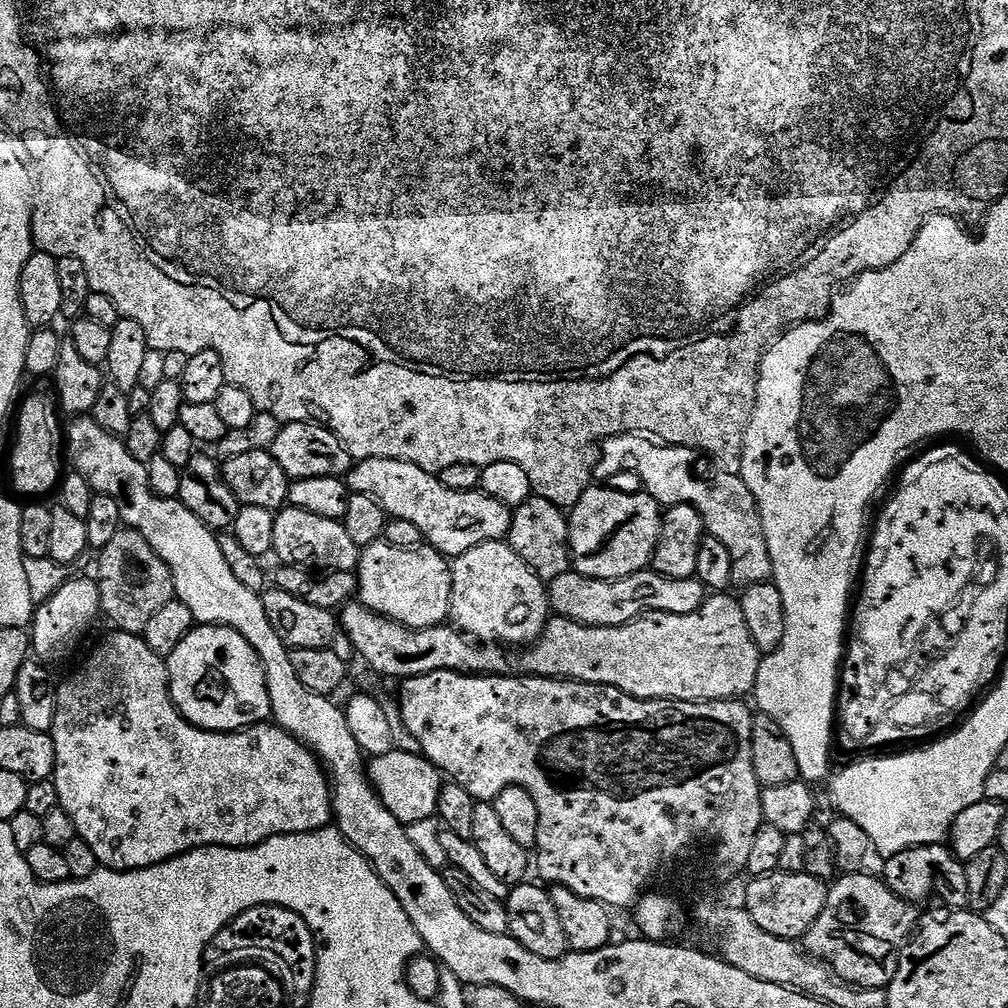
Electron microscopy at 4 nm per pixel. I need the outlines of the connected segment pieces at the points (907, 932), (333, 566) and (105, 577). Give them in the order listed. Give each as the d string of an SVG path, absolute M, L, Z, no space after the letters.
M864 872L844 874L829 887L826 906L822 914L818 914L818 922L814 922L805 934L802 948L812 959L821 960L832 968L845 984L854 984L857 988L887 989L896 973L898 950L904 947L908 937L916 930L917 905L911 900L898 898L898 894L885 886L879 875L868 875Z
M285 506L276 512L272 552L280 559L281 565L315 566L329 572L355 572L360 563L361 551L350 534L346 534L341 521L318 518L318 514L306 514L306 510L291 506Z
M121 527L118 534L107 546L99 549L100 576L100 611L116 623L115 627L121 632L143 634L146 626L150 626L150 618L166 606L166 602L176 599L176 587L172 571L158 558L158 554L132 528Z

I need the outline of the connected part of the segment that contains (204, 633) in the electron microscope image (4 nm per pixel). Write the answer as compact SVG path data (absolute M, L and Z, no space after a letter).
M206 624L192 629L182 642L178 642L178 650L166 657L168 662L168 688L172 691L172 701L194 726L206 729L207 732L238 732L242 728L251 728L253 724L265 723L272 715L270 694L266 690L264 665L260 663L258 654L238 634L235 628L222 628L218 624Z

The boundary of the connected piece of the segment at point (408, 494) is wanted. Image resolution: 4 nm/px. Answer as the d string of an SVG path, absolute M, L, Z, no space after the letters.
M394 458L358 460L349 470L346 483L349 493L373 496L391 519L405 520L418 526L427 547L449 558L466 554L466 550L482 546L482 542L504 540L510 530L513 509L498 502L498 498L490 498L479 490L450 490L440 481L439 475L422 470L410 462Z

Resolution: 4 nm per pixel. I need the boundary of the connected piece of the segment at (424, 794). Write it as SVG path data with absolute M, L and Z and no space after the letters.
M393 750L381 756L371 757L367 765L368 778L380 793L386 810L390 810L390 814L394 814L394 818L398 818L400 824L413 826L412 824L420 824L423 820L437 815L442 773L429 760L425 760L423 755L415 751L412 751L413 753L400 751Z

